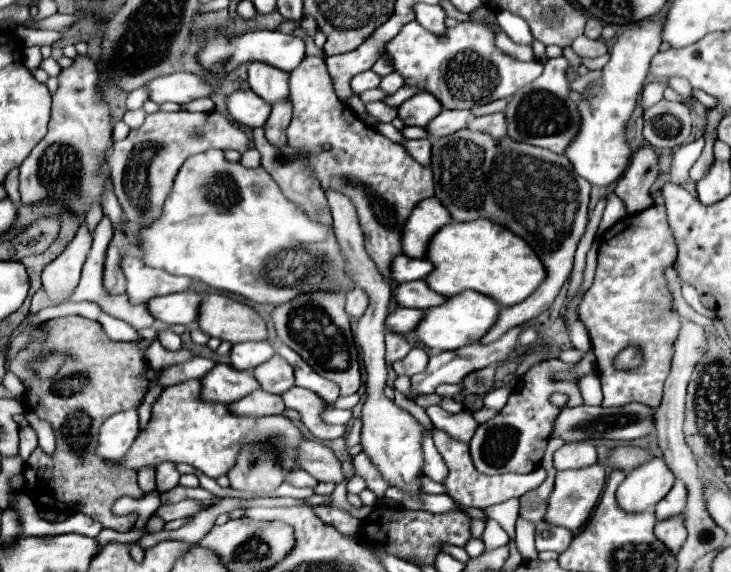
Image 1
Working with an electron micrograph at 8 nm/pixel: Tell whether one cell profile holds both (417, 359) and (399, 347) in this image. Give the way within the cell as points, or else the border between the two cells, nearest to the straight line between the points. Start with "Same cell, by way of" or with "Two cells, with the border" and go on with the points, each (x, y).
Two cells, with the border (391, 366), (394, 362), (397, 362), (398, 360), (402, 361), (412, 351), (414, 343)

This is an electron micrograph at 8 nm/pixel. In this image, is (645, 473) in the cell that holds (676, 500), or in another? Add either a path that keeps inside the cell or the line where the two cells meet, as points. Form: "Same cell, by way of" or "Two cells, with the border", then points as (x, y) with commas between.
Two cells, with the border (655, 511), (656, 504), (659, 504), (660, 500), (665, 499), (665, 497), (670, 493), (670, 490), (674, 487), (675, 481), (677, 479)

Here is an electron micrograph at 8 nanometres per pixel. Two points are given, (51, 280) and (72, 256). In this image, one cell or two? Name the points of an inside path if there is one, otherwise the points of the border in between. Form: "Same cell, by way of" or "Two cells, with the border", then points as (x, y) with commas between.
Same cell, by way of (60, 269)

